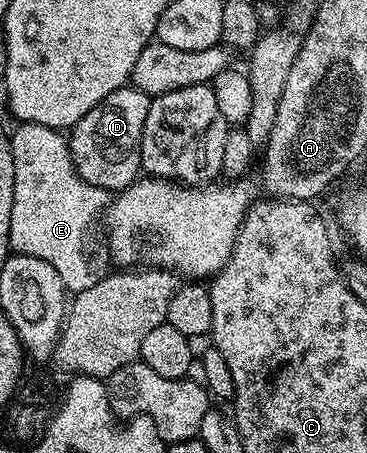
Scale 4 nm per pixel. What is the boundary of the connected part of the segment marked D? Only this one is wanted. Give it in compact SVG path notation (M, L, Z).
M125 86L114 90L90 114L86 114L82 119L70 129L68 136L68 149L72 151L72 161L78 170L78 174L86 181L99 188L109 190L119 190L128 188L141 175L140 147L142 146L142 126L146 126L146 114L150 110L150 98L139 88Z

